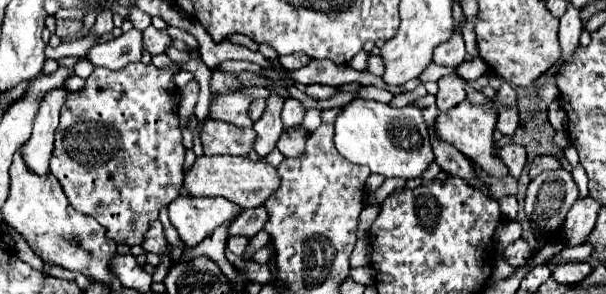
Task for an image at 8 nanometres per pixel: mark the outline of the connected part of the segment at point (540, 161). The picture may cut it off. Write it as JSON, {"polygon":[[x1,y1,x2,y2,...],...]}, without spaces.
{"polygon":[[538,155,530,163,530,179,536,179,544,171,552,171,552,169,560,169,560,167,562,167,562,163,554,155]]}

